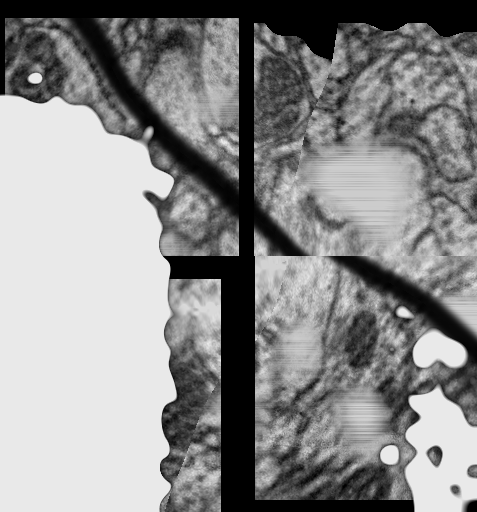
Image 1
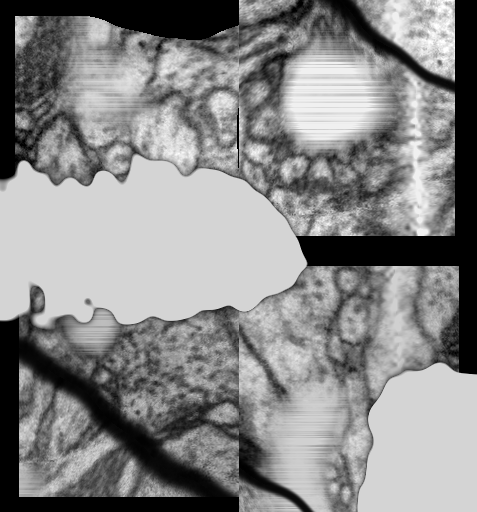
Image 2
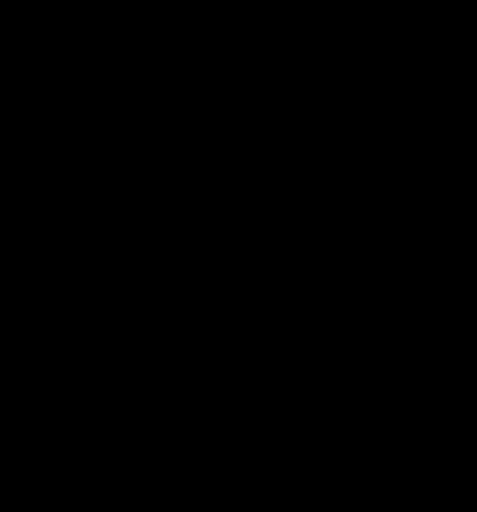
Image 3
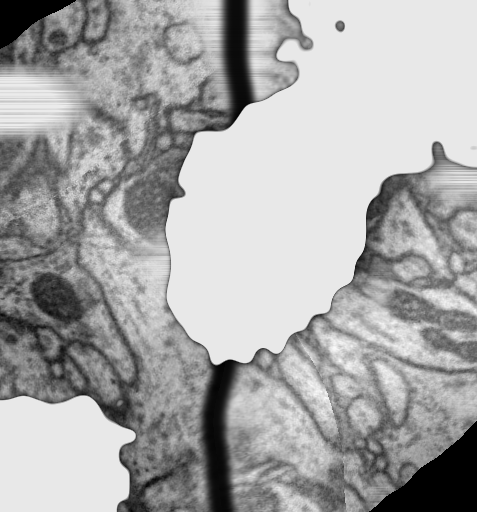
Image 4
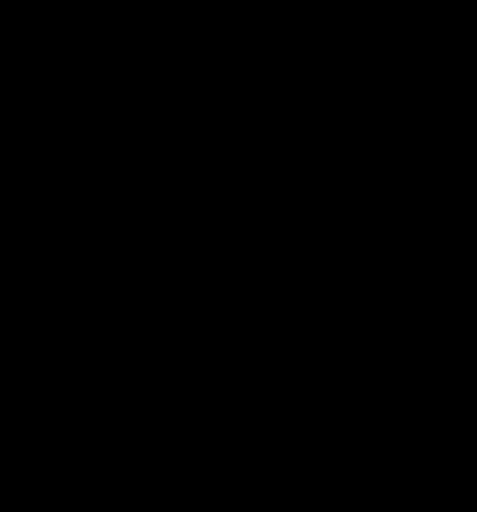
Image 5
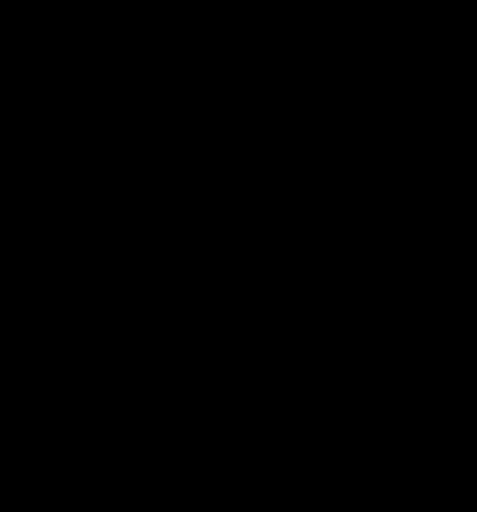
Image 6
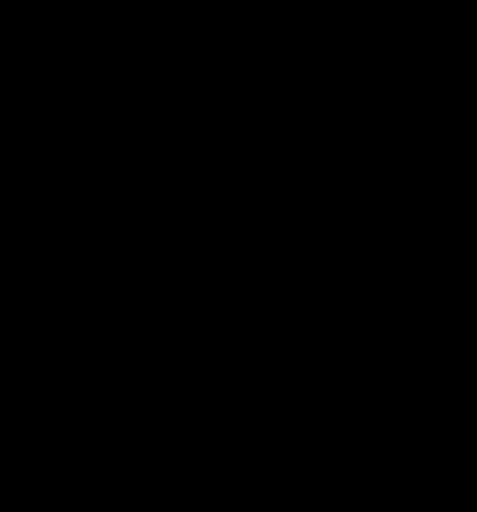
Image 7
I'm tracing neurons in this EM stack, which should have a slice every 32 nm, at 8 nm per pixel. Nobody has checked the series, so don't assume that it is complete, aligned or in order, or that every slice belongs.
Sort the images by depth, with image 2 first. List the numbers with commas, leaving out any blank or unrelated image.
2, 1, 4

